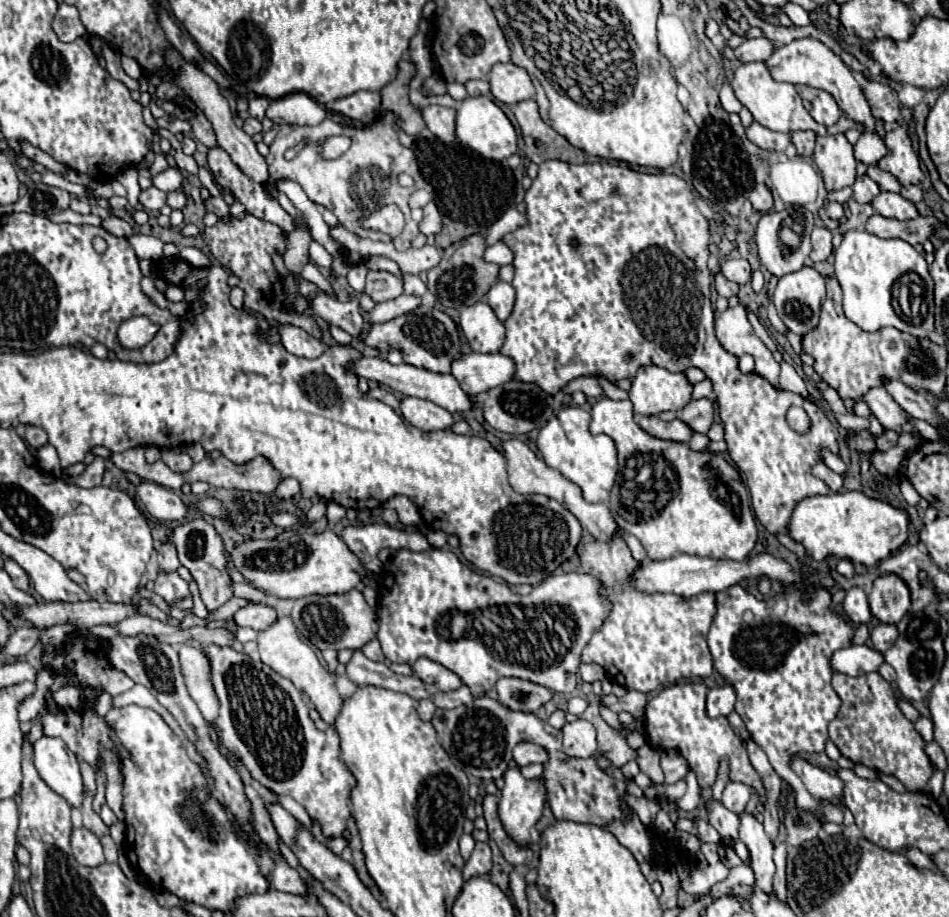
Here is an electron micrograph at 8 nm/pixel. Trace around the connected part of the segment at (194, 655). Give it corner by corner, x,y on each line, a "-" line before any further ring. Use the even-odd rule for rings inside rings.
181,645
179,659
191,699
197,703
203,717
215,727
213,721
217,717
217,697
213,695
213,687
209,683
209,663
205,663
203,649

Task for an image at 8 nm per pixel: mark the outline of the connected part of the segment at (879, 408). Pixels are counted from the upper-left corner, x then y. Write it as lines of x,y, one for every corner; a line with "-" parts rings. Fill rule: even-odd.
873,387
863,395
863,401
869,405
871,413
879,419
885,429
893,429
897,433
911,433
913,427
907,421
907,413
897,407
891,395
883,387

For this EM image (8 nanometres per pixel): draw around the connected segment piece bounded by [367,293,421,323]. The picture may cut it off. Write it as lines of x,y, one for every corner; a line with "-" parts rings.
399,295
397,299
391,299
391,301
385,301
385,303
377,303
375,309
367,315
367,319
371,323
385,323
385,321
391,321
399,315
405,315
413,309
417,309
421,305
421,297
415,297
415,295

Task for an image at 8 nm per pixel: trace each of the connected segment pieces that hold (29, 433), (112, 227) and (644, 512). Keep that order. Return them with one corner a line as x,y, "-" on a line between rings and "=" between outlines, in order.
25,427
25,439
27,439
27,443
33,449
39,449
39,447
43,447
43,445
49,443
45,431
41,431
39,427
=
109,213
109,215
107,215
107,219
103,219
101,227
103,227
107,233
115,235
115,237
129,237
129,235
133,233
131,225
129,225
127,221
119,219
119,217
117,217
117,215
113,215
113,213
=
601,397
591,407
591,433
605,433
615,441
619,473
609,509
615,523
635,535
647,551
647,561
665,561
687,553
743,561
757,541
749,493
739,473
717,453
691,451
683,443
655,439
633,421
633,403

